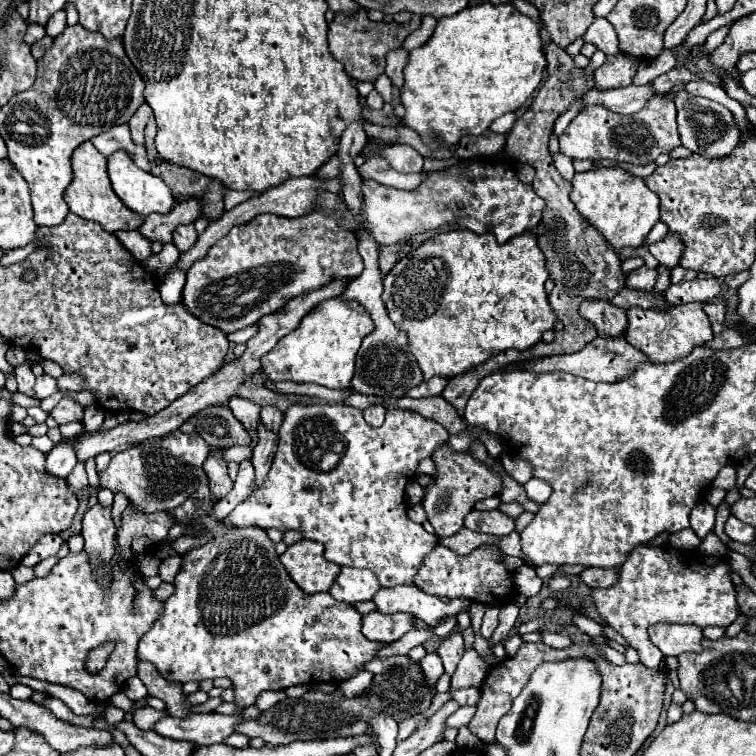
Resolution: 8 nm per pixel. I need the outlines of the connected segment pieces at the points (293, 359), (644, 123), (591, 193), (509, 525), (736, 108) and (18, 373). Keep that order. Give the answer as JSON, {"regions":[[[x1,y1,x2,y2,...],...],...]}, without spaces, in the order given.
{"regions":[[[327,299,313,307,295,331,281,337,279,343,261,357,263,371,271,381,317,383,329,389,349,387,355,373,355,355,365,335,373,331,369,313,355,301]],[[655,95,641,111,635,115,613,113,603,105,585,107,559,137,559,151,571,159,611,159,635,165,653,163,661,153,681,145,677,131,677,111,675,103,663,95]],[[597,167,585,173,575,173,571,201,619,255,625,247,641,247,651,227,659,221,659,197,649,191,643,179,619,167]],[[473,509,467,515,467,529,479,533,493,533,493,535,509,535,515,529,515,521,501,511,477,511]],[[698,80,689,82,686,85,686,90,692,95,714,100,728,109,731,109,731,111,733,111,733,117,737,119,737,125,739,125,739,129,741,129,741,141,751,135,751,129,755,129,755,127,747,121,747,115,745,115,745,111,743,111,741,103,729,97,720,86]],[[21,363,15,367,15,379,19,383,19,391,29,395,29,397,35,397,33,393,33,385,35,385,35,375,31,371,31,365,29,363]]]}

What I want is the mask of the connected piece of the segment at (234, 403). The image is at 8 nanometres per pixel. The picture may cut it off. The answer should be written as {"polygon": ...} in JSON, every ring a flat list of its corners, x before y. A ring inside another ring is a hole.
{"polygon":[[233,397,229,401,229,409,233,411,233,415,243,423,243,427,249,431,249,437,251,437,251,449,255,447,257,443,257,433,255,433,255,427,259,425,259,411,261,407,255,405,253,401,249,399,243,399,243,397]]}

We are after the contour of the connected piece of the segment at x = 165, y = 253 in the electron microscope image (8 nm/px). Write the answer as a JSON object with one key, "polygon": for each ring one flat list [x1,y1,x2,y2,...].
{"polygon":[[166,243,163,246,163,249,156,254,151,255,143,265,149,273,153,275,165,275,179,259,180,252,177,250,174,244]]}

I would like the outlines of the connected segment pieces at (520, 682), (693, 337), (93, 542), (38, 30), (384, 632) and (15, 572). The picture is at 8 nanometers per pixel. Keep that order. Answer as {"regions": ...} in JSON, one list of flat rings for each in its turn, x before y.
{"regions":[[[525,643,525,645,519,647,519,651,513,657,507,657,507,659,495,663,487,671,487,677,485,677,485,681,481,685,481,699,477,703,475,717,467,725,469,731,473,735,477,735,485,745,493,745,495,743,495,727,497,727,499,719,511,709,513,699,527,685,527,679,531,677,531,671,535,671,535,667,539,663,559,663,559,661,567,661,567,659,571,659,569,651,553,649,553,647,547,647,545,643]],[[687,303,687,305,675,305,665,311,657,309,639,309,631,307,627,309,627,329,625,329,625,339,643,351,651,361,655,363,669,363,685,357,691,353,693,347,703,345,713,339,711,331,711,321,707,313,703,311,705,303]],[[97,503,83,517,83,539,85,551,91,553,91,559,109,561,115,553,115,523,111,517,111,507]],[[31,23,27,27,27,33,25,33,25,43,27,45,33,45,33,43,37,43,43,37,45,37,45,27,43,25,37,25,37,23]],[[371,611,371,613,363,615,363,635,369,641,393,643,393,641,401,639,407,631,415,629,413,619,415,619,415,615,403,615,403,613,383,615,379,611]],[[22,564,12,569,11,573,16,584,23,584,34,578,33,567,27,567]]]}

